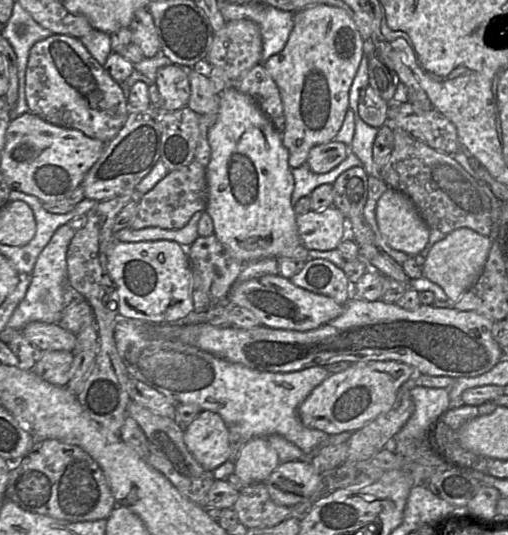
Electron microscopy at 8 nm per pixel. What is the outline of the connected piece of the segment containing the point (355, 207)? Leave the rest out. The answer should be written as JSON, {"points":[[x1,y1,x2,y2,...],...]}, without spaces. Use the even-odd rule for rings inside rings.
{"points":[[362,166,343,172,334,182,333,206,347,218,363,215,368,197,368,177]]}

